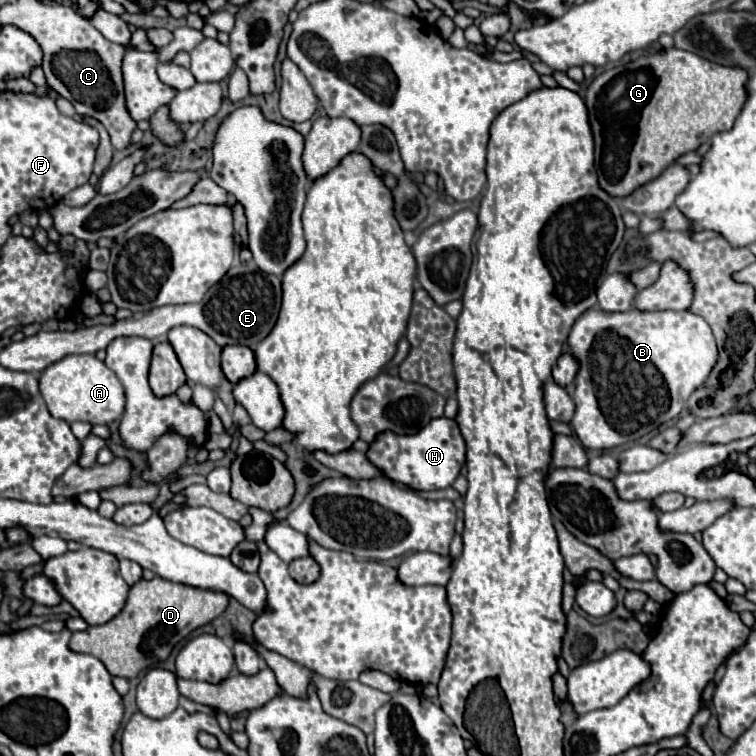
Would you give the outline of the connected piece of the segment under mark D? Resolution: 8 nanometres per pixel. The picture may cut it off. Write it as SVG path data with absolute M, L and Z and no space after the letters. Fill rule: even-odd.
M162 578L140 580L130 588L126 606L122 612L102 626L90 626L84 632L74 632L70 638L70 650L80 654L92 654L112 676L136 678L140 672L160 666L172 652L172 648L184 640L192 630L212 622L228 606L228 596L220 592L208 592Z

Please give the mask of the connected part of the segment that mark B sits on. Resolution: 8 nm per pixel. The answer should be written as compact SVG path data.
M590 308L572 326L568 344L570 352L580 362L574 390L576 412L570 424L582 446L588 450L606 450L640 440L642 436L656 430L660 424L678 418L682 408L686 406L688 396L700 384L704 384L718 358L716 340L710 326L702 316L696 316L690 310L636 312L632 308L622 314L608 314L600 312L598 308Z

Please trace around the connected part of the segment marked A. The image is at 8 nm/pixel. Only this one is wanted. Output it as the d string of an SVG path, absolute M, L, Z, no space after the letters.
M92 354L64 356L50 364L40 374L38 388L48 412L66 422L82 420L90 424L112 424L124 412L124 388L120 388L120 380L116 380L116 374Z

